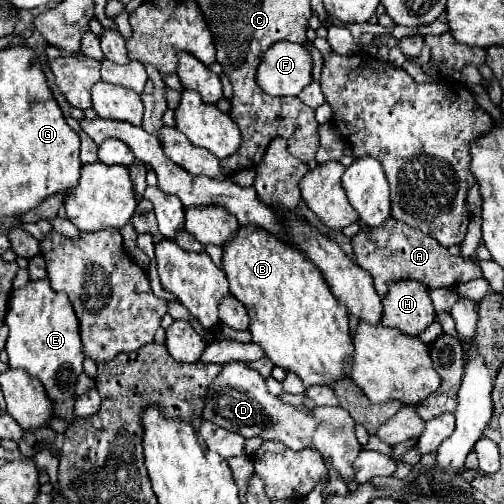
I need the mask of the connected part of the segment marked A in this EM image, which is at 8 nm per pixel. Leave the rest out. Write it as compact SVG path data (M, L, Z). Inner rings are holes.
M395 218L385 220L381 226L361 228L351 238L351 244L353 244L353 252L355 252L355 262L371 274L379 296L387 294L387 286L391 282L403 280L403 278L419 280L427 288L439 288L439 286L449 288L459 282L469 282L469 280L481 278L481 268L475 262L449 254L447 248L441 248L437 244L437 240L433 240L431 236L427 236L423 232L417 232L417 228L409 228L407 224L397 222Z

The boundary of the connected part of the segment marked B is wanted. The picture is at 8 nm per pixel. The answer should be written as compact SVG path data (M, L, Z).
M251 224L241 226L237 234L227 244L223 244L221 266L227 274L231 294L243 302L249 312L249 332L253 336L253 342L263 348L275 366L297 374L307 388L315 384L331 384L331 380L337 380L337 376L347 376L345 356L353 350L347 308L333 296L321 270L313 266L295 246L265 232L263 228Z

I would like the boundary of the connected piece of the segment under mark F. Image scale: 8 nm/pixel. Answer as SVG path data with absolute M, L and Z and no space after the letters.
M277 42L257 66L257 84L271 96L297 96L311 82L311 54L293 42Z

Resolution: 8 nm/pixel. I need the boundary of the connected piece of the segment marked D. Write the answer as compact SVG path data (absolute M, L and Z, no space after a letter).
M227 362L207 388L203 420L209 420L229 432L237 432L243 438L259 436L263 440L281 440L289 448L317 448L323 458L331 460L333 468L341 472L345 482L353 480L353 460L361 452L361 444L355 438L355 424L349 412L343 408L305 408L291 406L269 394L265 378L245 362Z

